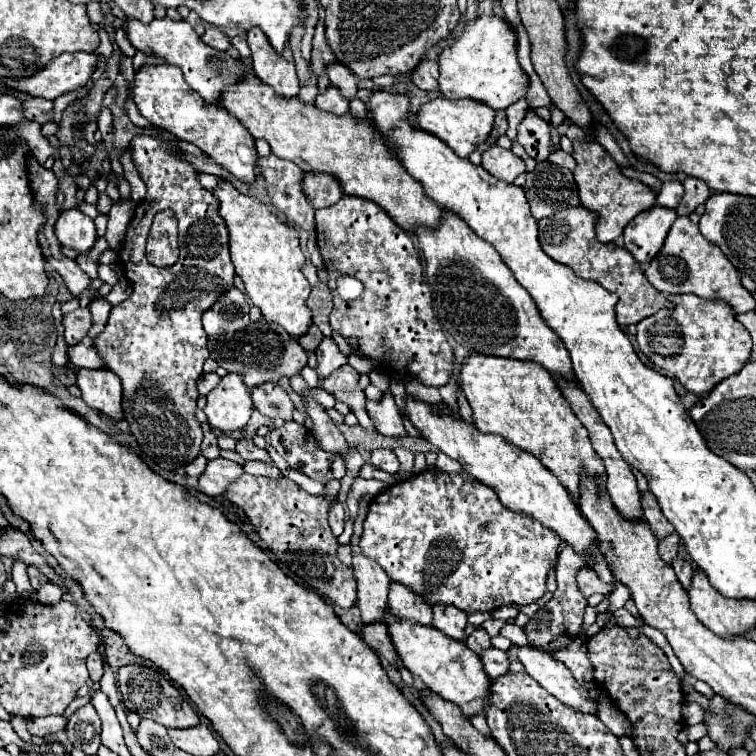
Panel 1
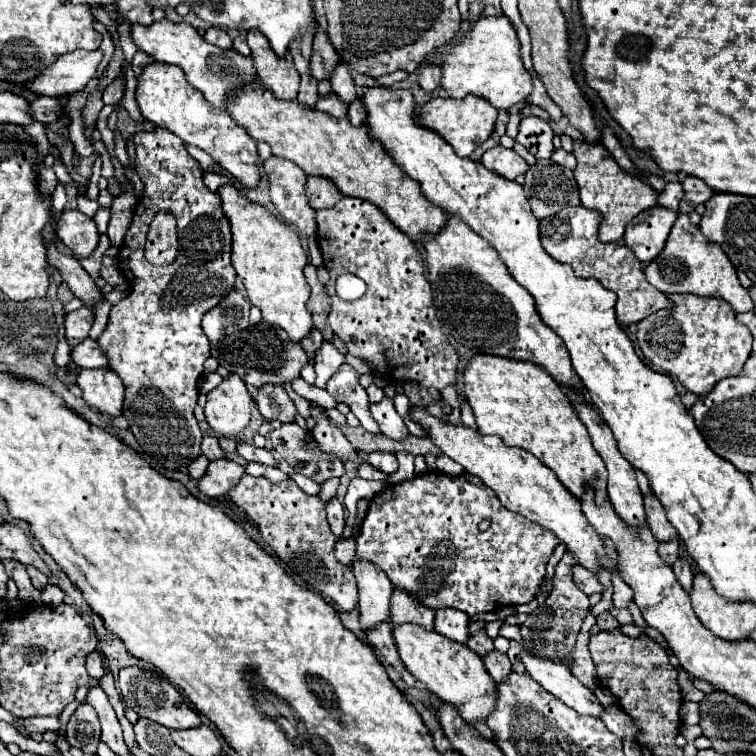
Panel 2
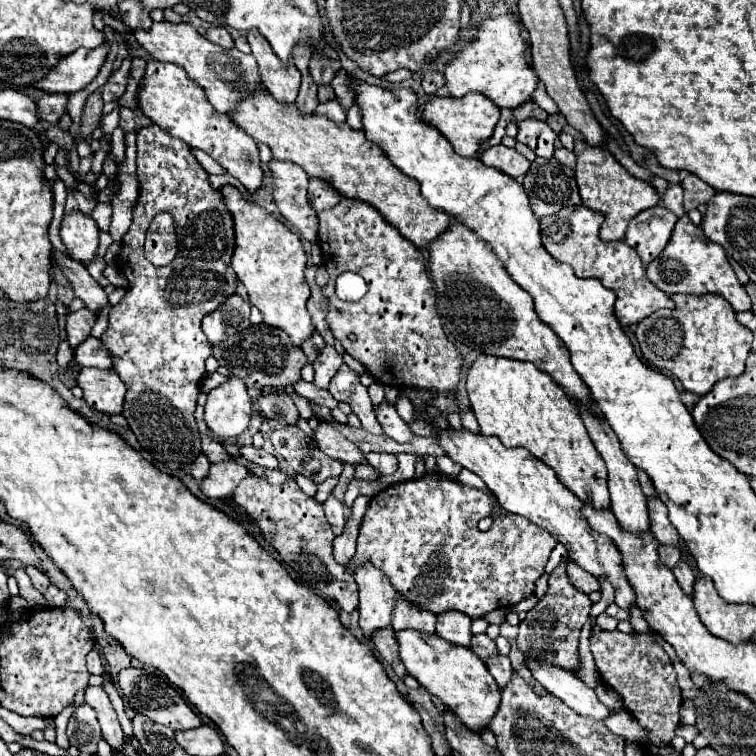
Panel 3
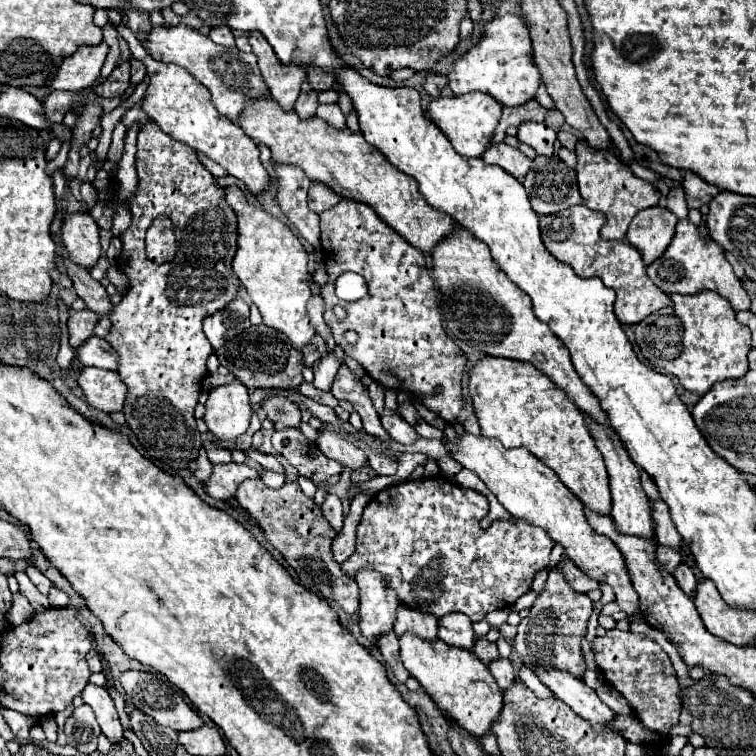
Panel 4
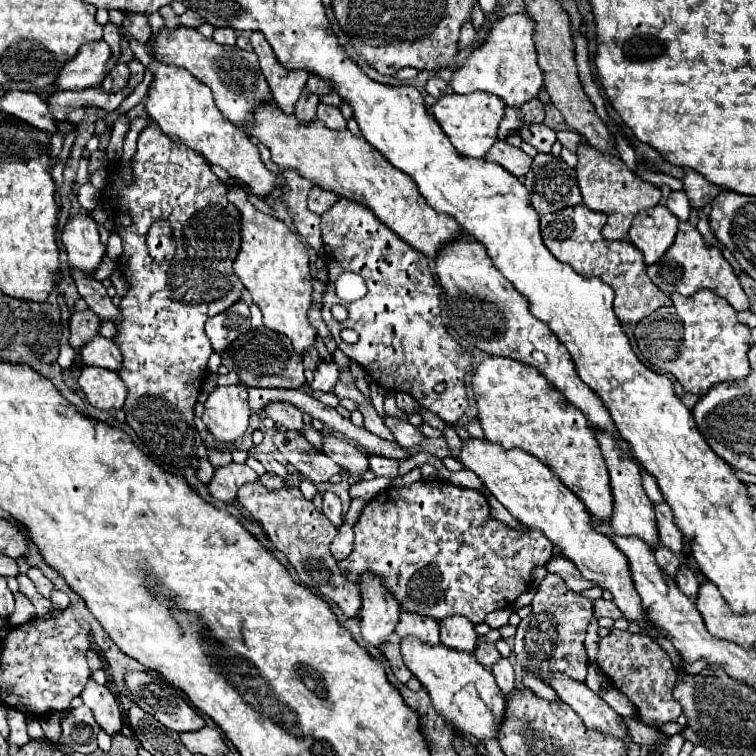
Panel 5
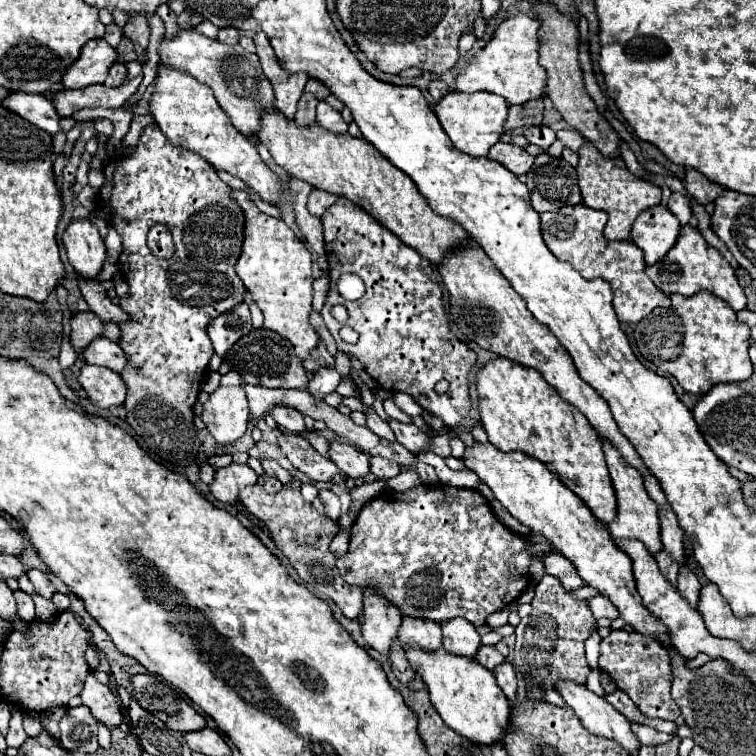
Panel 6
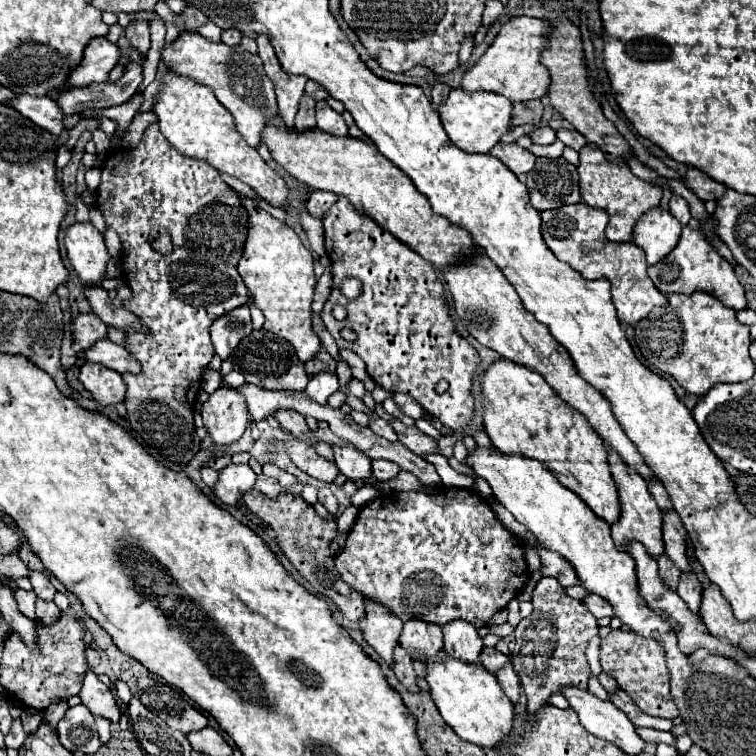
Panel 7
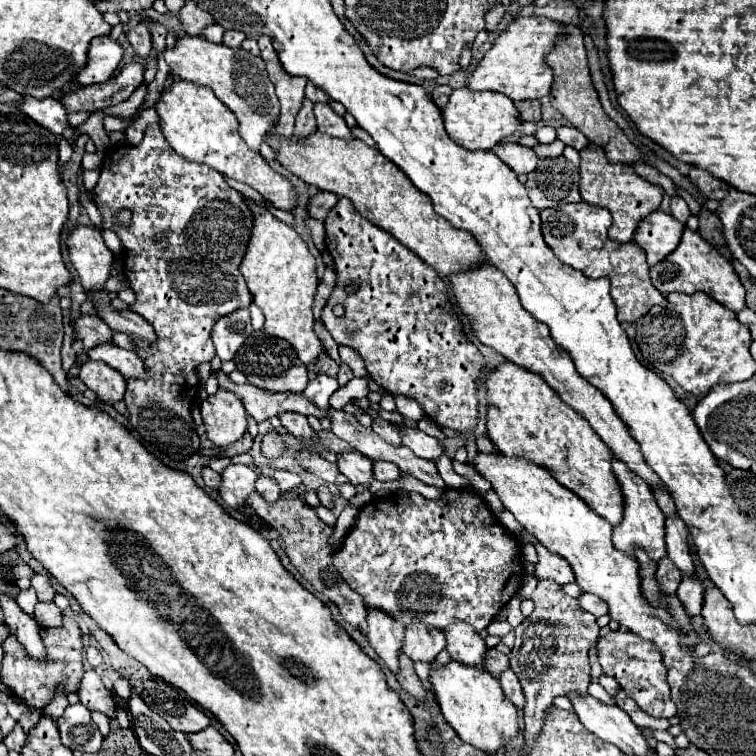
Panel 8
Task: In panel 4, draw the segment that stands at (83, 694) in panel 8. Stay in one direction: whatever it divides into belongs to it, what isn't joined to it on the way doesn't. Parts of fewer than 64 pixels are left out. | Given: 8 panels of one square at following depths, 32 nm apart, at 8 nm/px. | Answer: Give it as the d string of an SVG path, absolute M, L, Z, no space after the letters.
M88 684L82 692L82 698L84 698L84 704L88 704L94 714L96 714L96 720L102 728L102 732L112 740L112 742L118 742L124 734L124 728L120 724L120 718L118 718L118 712L116 712L116 706L114 706L114 700L110 698L108 690L104 686L96 686L96 684Z

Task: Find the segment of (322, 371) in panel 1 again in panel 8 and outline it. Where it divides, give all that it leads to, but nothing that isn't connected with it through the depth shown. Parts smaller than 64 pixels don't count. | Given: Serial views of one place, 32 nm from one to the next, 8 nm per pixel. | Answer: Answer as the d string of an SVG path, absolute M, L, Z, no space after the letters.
M318 374L318 376L306 386L304 396L306 396L312 404L316 404L318 408L326 410L326 408L330 408L328 400L330 400L330 396L332 396L336 390L338 390L338 382L336 382L336 378Z

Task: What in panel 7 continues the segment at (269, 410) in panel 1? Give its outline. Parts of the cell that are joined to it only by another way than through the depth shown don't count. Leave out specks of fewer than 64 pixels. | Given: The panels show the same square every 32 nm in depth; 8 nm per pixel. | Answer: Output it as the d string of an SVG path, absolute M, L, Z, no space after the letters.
M280 410L280 412L276 412L274 416L276 416L276 420L280 422L280 426L282 426L286 432L294 434L296 438L298 438L298 434L310 434L310 428L308 428L308 424L306 424L306 420L304 420L302 414L292 412L292 410Z

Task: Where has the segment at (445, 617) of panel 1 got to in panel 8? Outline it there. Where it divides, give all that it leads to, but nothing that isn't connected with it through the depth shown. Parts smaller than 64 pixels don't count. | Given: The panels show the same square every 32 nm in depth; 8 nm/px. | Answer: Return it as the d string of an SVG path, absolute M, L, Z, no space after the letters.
M464 622L452 624L446 632L446 650L450 652L450 656L456 662L462 662L466 666L478 668L478 670L486 670L486 642L474 632L474 628L468 628Z

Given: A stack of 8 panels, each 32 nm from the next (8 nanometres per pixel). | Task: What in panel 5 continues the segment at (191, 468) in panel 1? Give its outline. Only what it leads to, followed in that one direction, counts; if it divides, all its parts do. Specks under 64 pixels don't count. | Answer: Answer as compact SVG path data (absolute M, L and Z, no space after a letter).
M200 456L200 458L198 458L198 478L200 478L204 484L208 484L208 482L212 480L212 476L214 476L212 464L208 462L206 456Z

